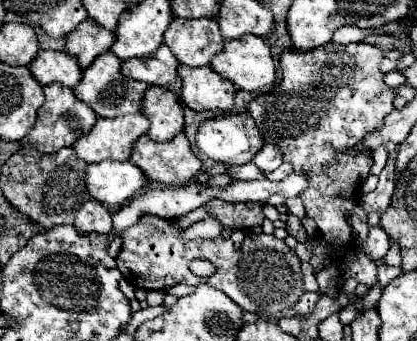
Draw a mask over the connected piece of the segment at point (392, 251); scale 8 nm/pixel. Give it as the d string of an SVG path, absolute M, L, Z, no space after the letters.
M391 239L389 253L385 255L385 263L387 263L387 265L393 265L393 267L399 267L399 265L401 265L401 253L399 253L399 245L397 245L397 241L393 241L393 239Z

